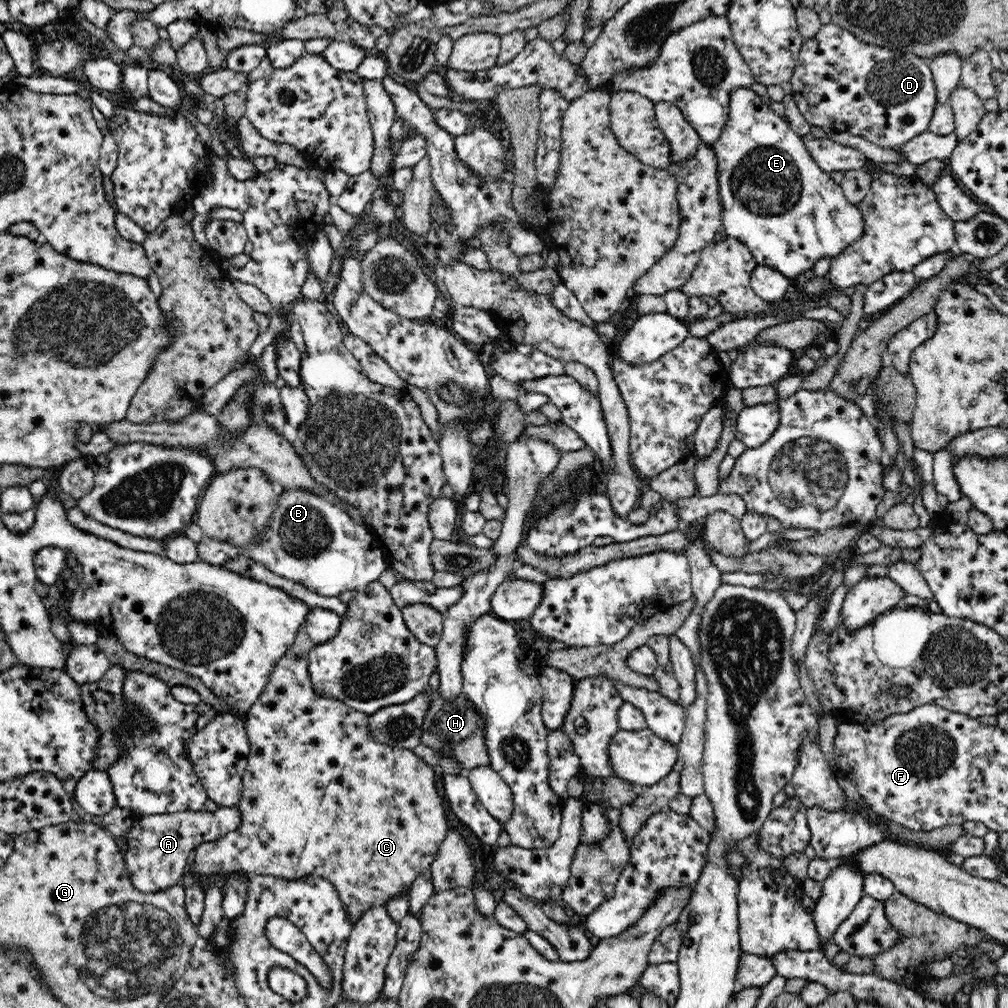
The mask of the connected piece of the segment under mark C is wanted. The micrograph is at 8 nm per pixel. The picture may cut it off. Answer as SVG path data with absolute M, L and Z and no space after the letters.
M286 652L284 658L274 666L270 674L270 682L260 696L260 699L252 705L247 714L246 731L252 743L252 750L248 756L248 768L242 780L242 800L238 802L238 807L244 815L242 826L235 832L230 832L216 841L208 841L196 847L192 860L192 869L196 873L229 873L232 871L244 871L253 875L272 875L284 877L288 880L296 880L298 877L306 875L316 875L324 877L332 884L336 885L340 899L344 901L346 911L352 917L352 924L359 917L359 914L374 903L388 902L394 895L408 894L410 886L419 874L430 868L432 861L442 842L450 830L444 810L444 800L438 794L434 770L426 765L426 762L416 757L411 750L404 750L397 746L384 746L372 741L367 737L366 723L367 715L354 710L340 702L340 700L320 697L312 691L309 674L307 671L307 659L300 660Z

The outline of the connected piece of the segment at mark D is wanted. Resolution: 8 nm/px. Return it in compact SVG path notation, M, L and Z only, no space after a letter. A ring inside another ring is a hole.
M829 23L822 26L812 40L803 42L790 80L790 96L810 126L850 132L880 147L898 148L929 128L937 108L936 87L928 64L913 54L864 44L851 32Z

